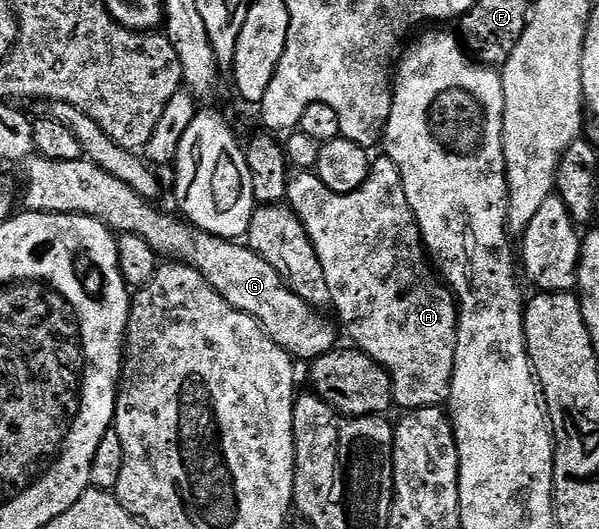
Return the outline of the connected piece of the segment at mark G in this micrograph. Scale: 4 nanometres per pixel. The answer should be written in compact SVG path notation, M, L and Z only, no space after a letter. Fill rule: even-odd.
M32 156L22 163L21 170L23 170L21 202L22 205L23 202L27 205L24 207L28 211L37 214L84 214L90 218L96 218L98 222L104 222L112 232L139 234L145 240L149 240L151 247L159 253L160 259L181 262L183 265L192 266L197 272L201 272L201 276L205 276L208 284L225 301L233 304L233 308L257 319L263 325L265 333L285 353L300 363L303 361L304 364L310 364L317 356L336 349L335 326L323 315L326 313L320 312L305 300L301 300L301 296L297 296L288 288L283 277L277 272L277 268L273 268L273 264L269 264L260 254L253 252L250 246L240 244L230 238L218 238L209 232L199 230L174 213L171 215L166 214L163 210L158 210L154 201L142 198L137 192L133 192L133 188L129 188L129 184L117 180L117 176L109 176L109 172L105 172L97 164L87 161L86 157L77 160L49 160Z

